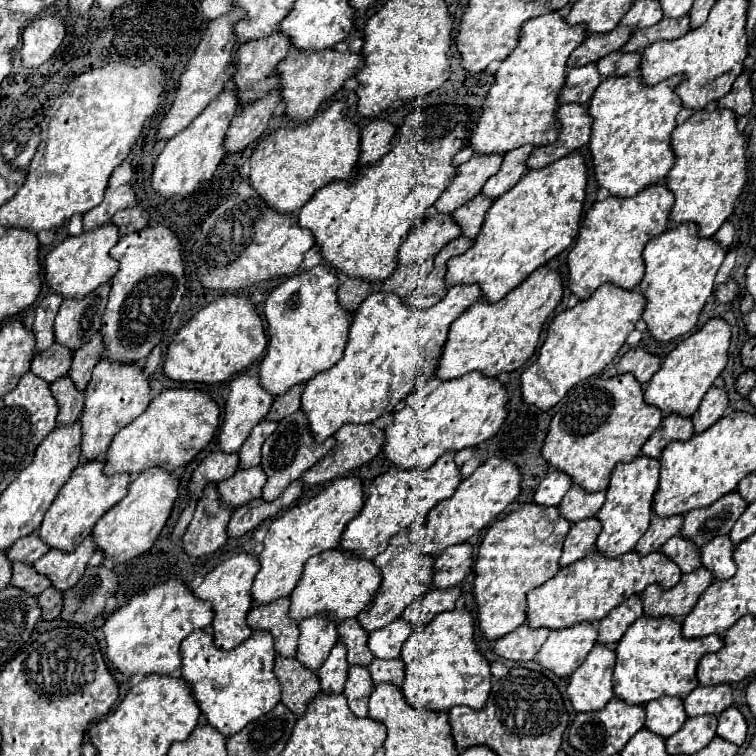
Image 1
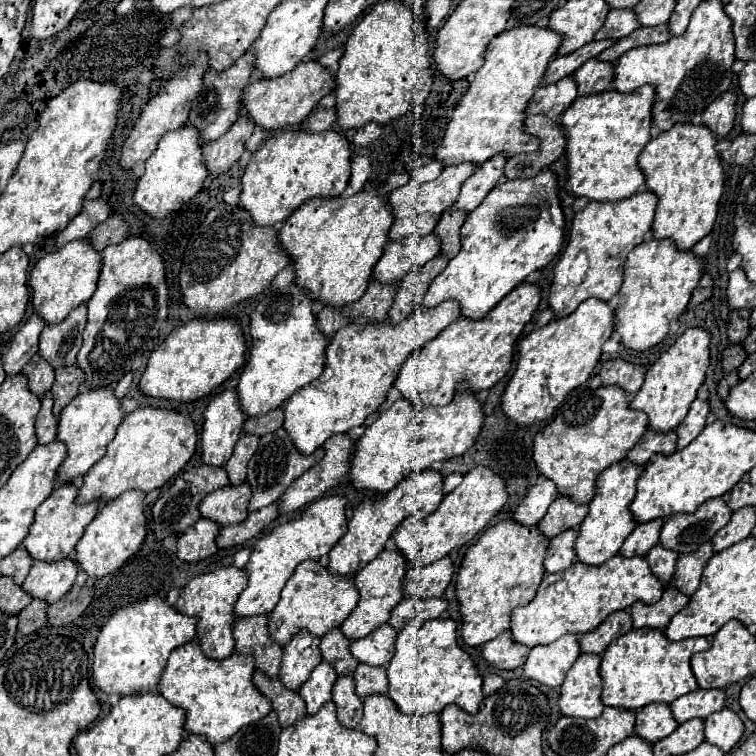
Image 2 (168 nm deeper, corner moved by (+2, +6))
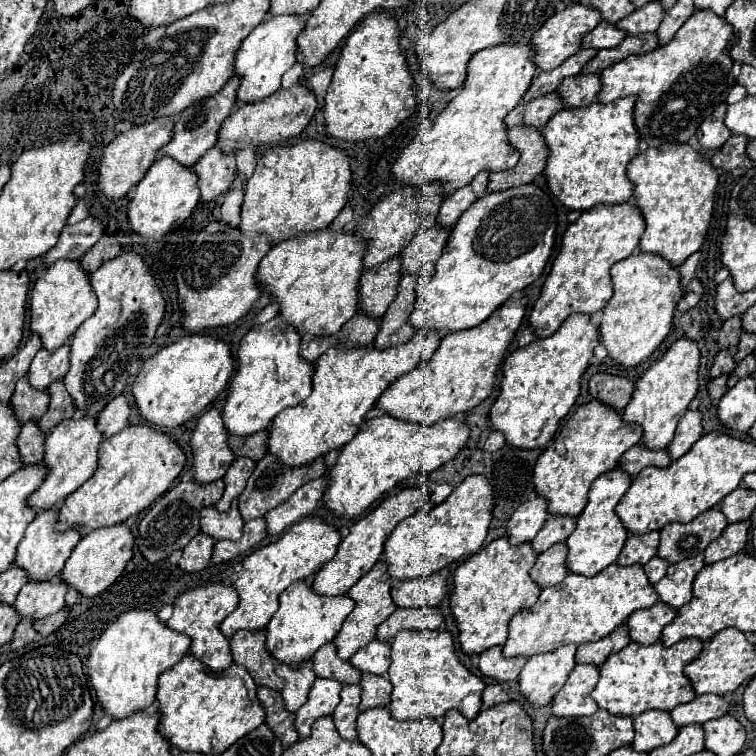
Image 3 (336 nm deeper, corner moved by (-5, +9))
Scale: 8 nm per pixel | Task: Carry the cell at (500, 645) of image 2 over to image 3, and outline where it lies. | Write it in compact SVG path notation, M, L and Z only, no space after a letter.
M493 646L479 656L479 672L497 682L513 682L525 662L527 658L505 658L501 646Z

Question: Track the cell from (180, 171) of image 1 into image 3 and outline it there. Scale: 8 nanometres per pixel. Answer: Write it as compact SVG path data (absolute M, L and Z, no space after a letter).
M163 156L151 164L145 178L137 184L131 202L127 204L129 228L135 234L141 234L147 240L159 240L161 236L179 228L195 210L199 202L197 174L191 168L173 162L173 158Z

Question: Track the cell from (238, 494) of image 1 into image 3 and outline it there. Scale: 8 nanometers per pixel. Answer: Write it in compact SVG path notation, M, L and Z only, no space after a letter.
M237 500L233 506L223 514L215 510L215 506L207 506L201 510L201 532L209 534L215 540L237 540L241 538L241 528L243 528L243 518L237 508Z

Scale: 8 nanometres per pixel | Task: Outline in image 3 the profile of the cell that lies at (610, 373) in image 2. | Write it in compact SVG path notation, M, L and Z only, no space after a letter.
M595 374L589 380L589 392L595 400L601 400L603 404L611 406L613 410L621 412L633 394L633 384L627 378Z

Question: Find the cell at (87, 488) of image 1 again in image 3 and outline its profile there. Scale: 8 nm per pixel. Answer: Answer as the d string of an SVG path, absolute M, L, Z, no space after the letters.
M57 510L39 512L35 516L35 520L27 526L23 540L17 546L17 556L15 556L13 564L23 568L25 574L29 576L29 580L33 580L33 582L43 582L43 580L51 580L51 578L59 576L67 558L71 556L71 550L81 540L81 534L77 530L57 532L55 524L57 524Z

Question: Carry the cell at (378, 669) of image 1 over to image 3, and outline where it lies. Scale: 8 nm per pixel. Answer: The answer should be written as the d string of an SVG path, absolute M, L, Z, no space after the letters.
M365 672L361 678L361 688L363 688L361 704L359 704L361 712L365 712L369 708L385 708L389 704L391 682L387 678Z

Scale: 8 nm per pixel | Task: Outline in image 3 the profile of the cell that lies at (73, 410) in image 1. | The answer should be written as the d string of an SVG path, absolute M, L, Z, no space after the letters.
M27 422L17 436L17 448L21 450L23 466L39 464L43 460L43 442L45 434L39 430L37 422Z

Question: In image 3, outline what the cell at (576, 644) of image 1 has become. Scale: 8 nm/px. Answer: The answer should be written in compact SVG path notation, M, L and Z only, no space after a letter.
M567 644L549 654L529 658L519 672L519 692L527 698L531 708L541 708L561 690L569 672L575 666L575 646Z

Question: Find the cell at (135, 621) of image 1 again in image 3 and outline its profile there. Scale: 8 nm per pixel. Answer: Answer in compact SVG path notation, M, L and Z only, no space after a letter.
M131 610L119 616L91 648L87 664L89 682L95 688L95 696L105 714L113 720L121 720L149 708L155 702L159 674L173 668L189 652L189 644L191 640L185 638L185 634L169 630L159 622L157 612L153 610Z

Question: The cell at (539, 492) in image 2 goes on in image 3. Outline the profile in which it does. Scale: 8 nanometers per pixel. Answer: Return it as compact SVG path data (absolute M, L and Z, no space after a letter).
M535 496L533 500L521 504L509 524L507 524L507 538L511 542L511 546L519 546L523 542L531 542L531 538L543 528L545 520L549 518L547 514L547 502L539 496Z

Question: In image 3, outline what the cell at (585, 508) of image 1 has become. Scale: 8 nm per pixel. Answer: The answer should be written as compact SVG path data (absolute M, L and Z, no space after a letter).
M549 516L541 532L531 540L531 546L537 554L545 552L557 542L565 542L567 536L575 530L575 518L573 516Z

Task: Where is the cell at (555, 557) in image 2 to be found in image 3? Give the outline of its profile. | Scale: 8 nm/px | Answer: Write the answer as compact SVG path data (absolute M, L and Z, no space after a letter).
M563 542L545 550L543 554L537 556L537 560L529 572L531 580L541 588L549 588L553 584L559 584L567 576L565 558L567 558L567 548Z

